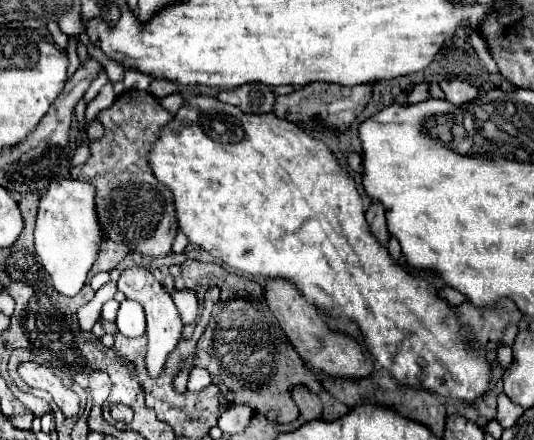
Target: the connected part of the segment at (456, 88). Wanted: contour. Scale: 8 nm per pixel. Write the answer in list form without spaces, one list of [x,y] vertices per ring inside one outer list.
[[[442,80],[440,86],[446,94],[446,100],[450,100],[452,104],[464,104],[480,96],[480,88],[464,80]]]

